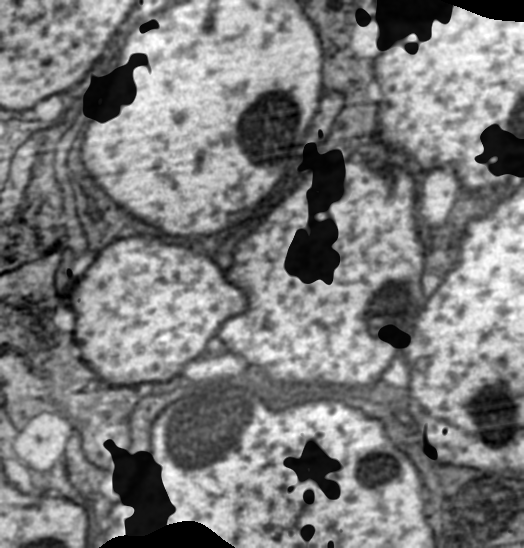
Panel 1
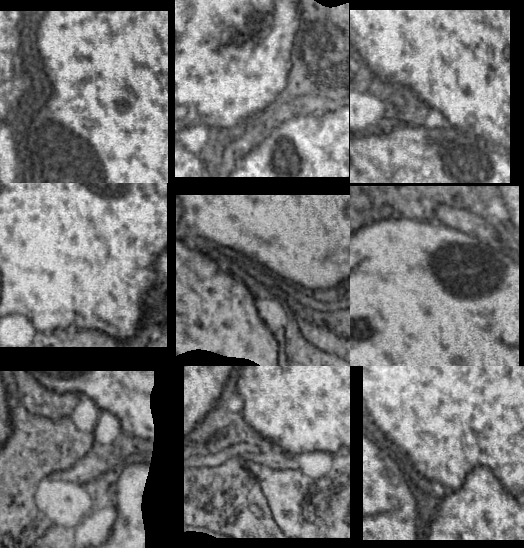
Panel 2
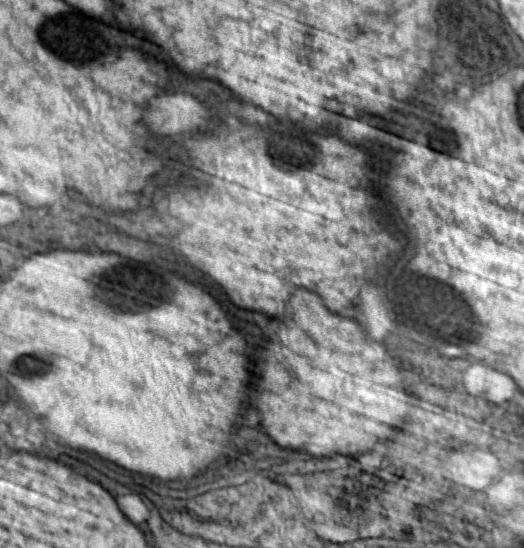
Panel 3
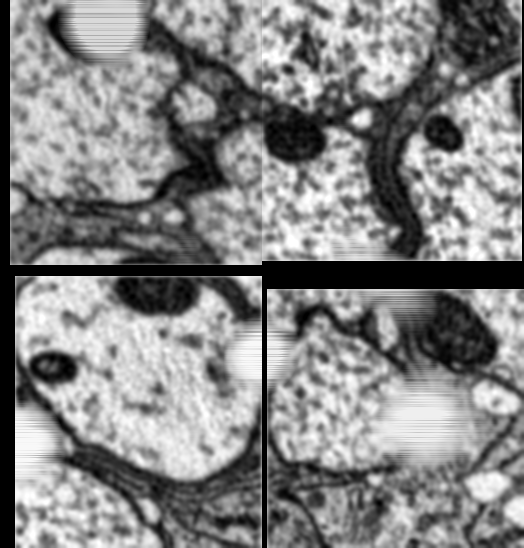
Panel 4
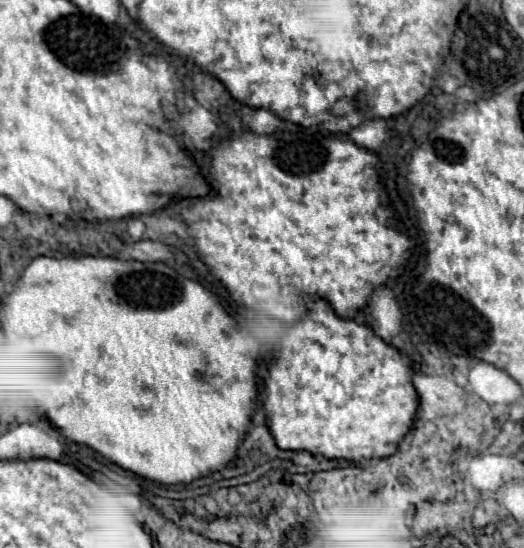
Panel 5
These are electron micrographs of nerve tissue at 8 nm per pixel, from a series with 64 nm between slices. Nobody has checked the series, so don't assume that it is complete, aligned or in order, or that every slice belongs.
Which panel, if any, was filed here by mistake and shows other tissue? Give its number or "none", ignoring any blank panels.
none

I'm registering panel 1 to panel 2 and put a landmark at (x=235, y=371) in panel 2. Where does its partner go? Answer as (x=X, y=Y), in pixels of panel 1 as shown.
(x=154, y=239)

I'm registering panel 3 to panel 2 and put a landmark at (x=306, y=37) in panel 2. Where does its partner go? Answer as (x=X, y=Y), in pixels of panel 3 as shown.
(x=441, y=11)

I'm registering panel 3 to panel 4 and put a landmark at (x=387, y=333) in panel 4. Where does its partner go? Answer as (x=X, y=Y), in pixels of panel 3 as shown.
(x=382, y=318)

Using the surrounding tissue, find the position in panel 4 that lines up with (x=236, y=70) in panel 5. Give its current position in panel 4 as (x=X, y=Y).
(x=246, y=61)

